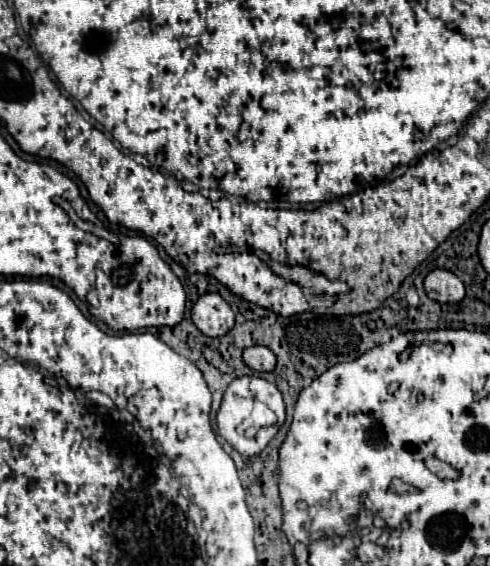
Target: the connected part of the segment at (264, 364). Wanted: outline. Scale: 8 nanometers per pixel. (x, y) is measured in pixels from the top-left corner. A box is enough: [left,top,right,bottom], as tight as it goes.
[244,346,276,372]

